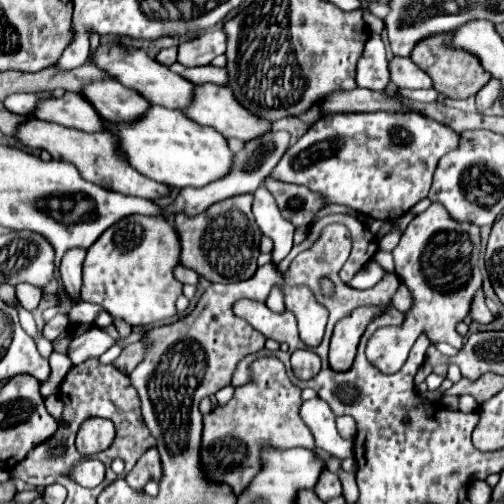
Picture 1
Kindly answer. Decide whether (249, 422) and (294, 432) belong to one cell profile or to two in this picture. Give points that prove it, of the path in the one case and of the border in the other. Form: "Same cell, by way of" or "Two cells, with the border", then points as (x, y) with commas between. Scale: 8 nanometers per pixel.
Same cell, by way of (287, 422)

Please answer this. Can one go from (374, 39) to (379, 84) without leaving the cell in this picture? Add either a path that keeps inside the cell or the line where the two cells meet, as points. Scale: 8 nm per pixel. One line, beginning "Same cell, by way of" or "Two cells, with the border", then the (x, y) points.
Same cell, by way of (383, 82)

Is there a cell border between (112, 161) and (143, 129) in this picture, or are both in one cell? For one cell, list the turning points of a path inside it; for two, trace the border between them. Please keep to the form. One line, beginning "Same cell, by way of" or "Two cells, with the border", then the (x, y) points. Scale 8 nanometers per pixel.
Two cells, with the border (105, 130), (114, 135), (115, 141), (118, 143), (118, 150), (122, 151), (125, 159), (128, 159), (128, 162), (140, 173)

